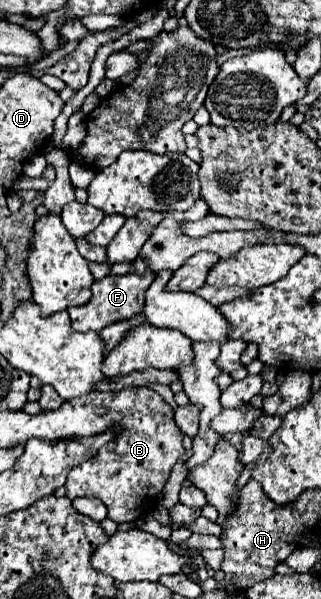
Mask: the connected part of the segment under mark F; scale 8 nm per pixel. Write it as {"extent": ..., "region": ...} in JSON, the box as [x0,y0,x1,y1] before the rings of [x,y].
{"extent":[67,271,155,331],"region":[[[145,271],[143,275],[135,275],[135,273],[127,273],[121,277],[103,277],[99,281],[93,283],[91,291],[93,297],[87,305],[83,307],[71,307],[67,313],[71,317],[71,325],[75,331],[101,331],[103,327],[123,321],[123,319],[131,319],[133,315],[139,315],[143,311],[143,303],[145,303],[145,291],[147,287],[153,283],[155,273],[153,271]]]}

